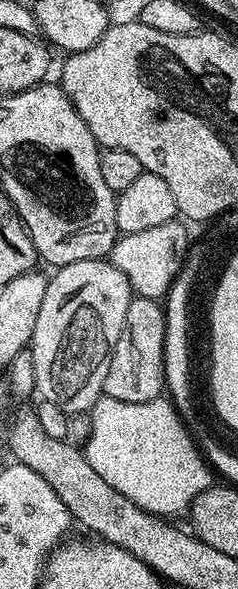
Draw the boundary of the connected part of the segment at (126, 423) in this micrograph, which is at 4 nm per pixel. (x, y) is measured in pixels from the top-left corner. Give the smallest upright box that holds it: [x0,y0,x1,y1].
[85,395,212,517]

